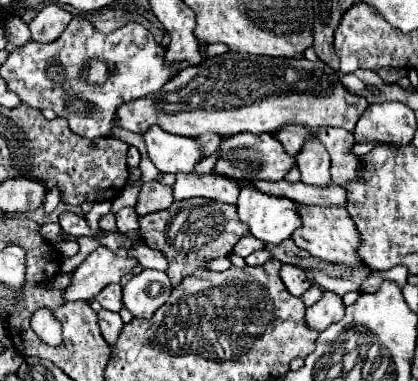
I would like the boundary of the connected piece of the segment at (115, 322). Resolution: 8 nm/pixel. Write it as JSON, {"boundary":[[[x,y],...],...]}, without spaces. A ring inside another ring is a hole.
{"boundary":[[[99,310],[97,312],[97,318],[99,318],[99,328],[101,328],[101,336],[105,338],[107,344],[115,344],[117,342],[117,336],[123,328],[123,320],[119,314],[115,312],[109,312],[109,310]]]}

